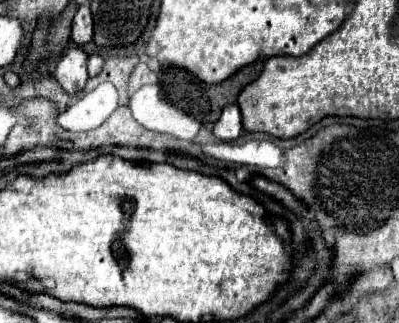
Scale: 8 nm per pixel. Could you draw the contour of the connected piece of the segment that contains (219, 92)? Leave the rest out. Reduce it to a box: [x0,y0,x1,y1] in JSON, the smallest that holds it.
[160,62,260,124]

